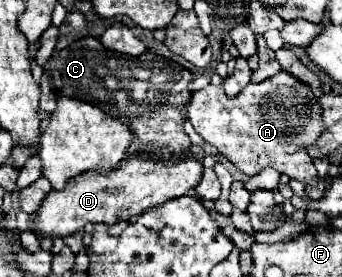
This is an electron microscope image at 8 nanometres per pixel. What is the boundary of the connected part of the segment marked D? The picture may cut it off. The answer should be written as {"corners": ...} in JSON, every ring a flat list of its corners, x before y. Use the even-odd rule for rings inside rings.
{"corners":[[130,158,106,176,90,170,76,178,70,178,62,190,50,190,44,202,40,202,38,212,30,214,28,226,36,238,54,240,84,230,88,222,116,224,120,220,130,220,132,216,138,216,170,198,192,194,200,178,202,178,202,164,194,158,172,160,170,164]]}

